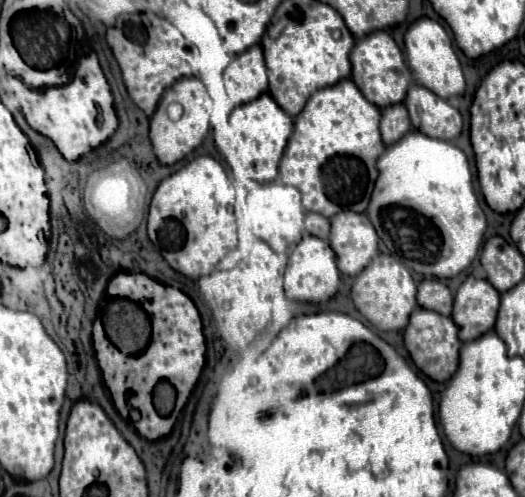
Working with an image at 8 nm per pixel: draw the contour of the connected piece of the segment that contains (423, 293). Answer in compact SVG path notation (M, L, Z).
M424 280L418 284L418 306L434 310L442 316L452 314L452 294L448 286L438 280Z

